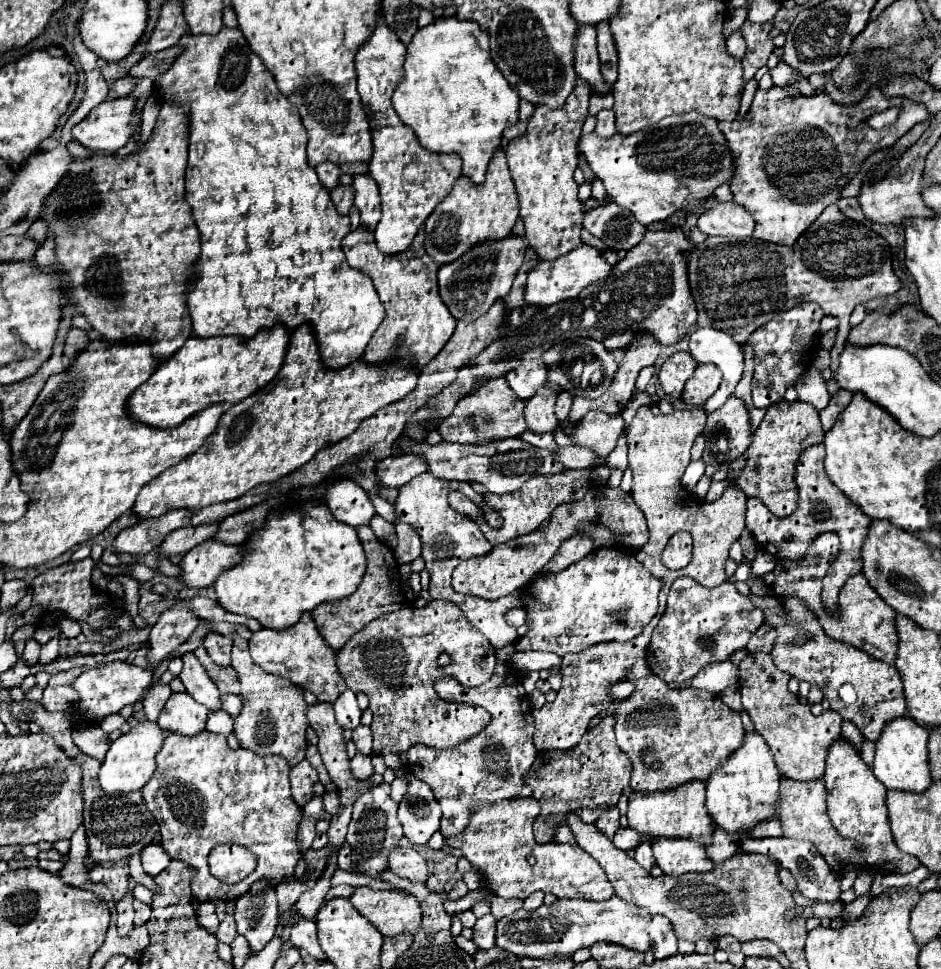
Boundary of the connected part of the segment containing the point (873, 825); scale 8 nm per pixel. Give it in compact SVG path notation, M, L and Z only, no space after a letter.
M838 738L838 742L834 742L828 748L824 782L826 782L828 816L834 828L840 832L840 836L856 842L858 854L866 866L892 874L908 874L920 866L920 860L916 856L900 852L898 846L894 844L888 824L884 784L872 774L870 766L860 758L858 750L852 746L850 740Z

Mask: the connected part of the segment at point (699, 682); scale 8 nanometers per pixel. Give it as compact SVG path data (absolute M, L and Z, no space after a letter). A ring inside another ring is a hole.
M730 660L706 664L692 678L694 688L704 688L704 690L714 692L714 694L720 694L722 690L726 690L728 686L732 686L736 682L738 682L738 668Z

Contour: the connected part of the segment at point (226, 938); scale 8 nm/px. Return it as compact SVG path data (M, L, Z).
M226 914L226 918L220 922L220 926L218 926L218 932L216 932L216 938L220 940L220 942L224 942L224 944L230 944L232 940L234 940L234 936L236 936L238 932L236 932L236 924L234 924L234 918L232 918L232 914Z

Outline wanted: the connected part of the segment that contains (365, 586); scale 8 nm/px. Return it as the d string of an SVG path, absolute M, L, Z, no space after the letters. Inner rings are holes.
M358 526L356 532L358 532L358 538L364 546L366 564L368 564L364 578L362 578L360 586L356 588L356 594L352 594L350 598L342 598L340 602L320 604L320 606L316 606L316 610L312 610L312 618L318 626L318 632L334 650L340 650L346 644L346 640L352 634L356 634L358 630L362 630L370 620L374 620L386 612L396 610L396 606L406 604L406 600L402 596L402 586L400 586L398 562L396 562L392 550L374 536L370 526Z

